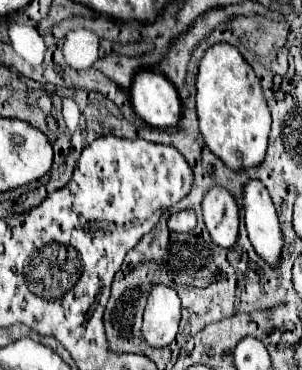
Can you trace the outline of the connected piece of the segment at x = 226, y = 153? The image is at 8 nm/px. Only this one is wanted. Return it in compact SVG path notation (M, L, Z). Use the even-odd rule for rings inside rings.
M217 44L205 52L197 74L197 114L205 144L227 168L239 172L265 160L271 114L253 68L241 58L237 48Z

